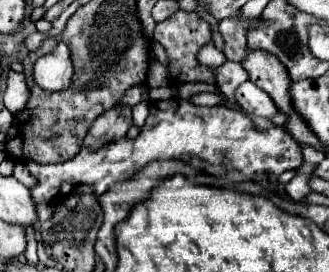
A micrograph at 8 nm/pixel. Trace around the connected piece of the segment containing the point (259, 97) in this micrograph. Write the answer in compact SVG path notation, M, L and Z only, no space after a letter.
M247 80L245 84L241 84L235 90L235 102L243 110L257 114L257 116L263 116L263 118L271 118L273 114L277 114L277 108L273 106L273 100L269 98L269 94L259 90L251 80Z

